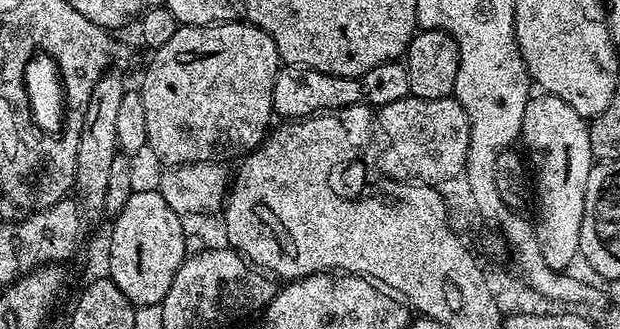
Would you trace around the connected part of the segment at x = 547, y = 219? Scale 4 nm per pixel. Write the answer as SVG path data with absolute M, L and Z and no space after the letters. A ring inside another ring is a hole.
M547 94L533 95L526 106L526 114L522 114L520 140L524 144L523 151L534 177L534 231L544 264L550 266L553 272L571 269L571 264L580 256L586 182L594 166L588 126L589 121L580 116L574 106L566 106L562 98Z

